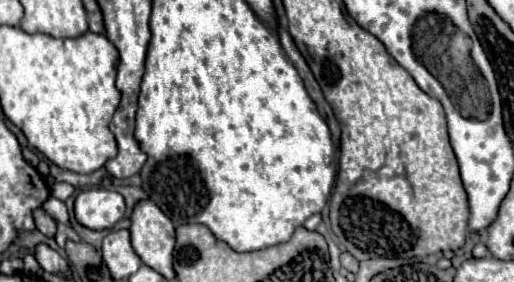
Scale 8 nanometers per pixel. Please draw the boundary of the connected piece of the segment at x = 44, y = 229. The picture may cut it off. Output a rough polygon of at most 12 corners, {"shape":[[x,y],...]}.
{"shape":[[36,208],[36,228],[46,234],[56,234],[56,222],[42,208]]}

